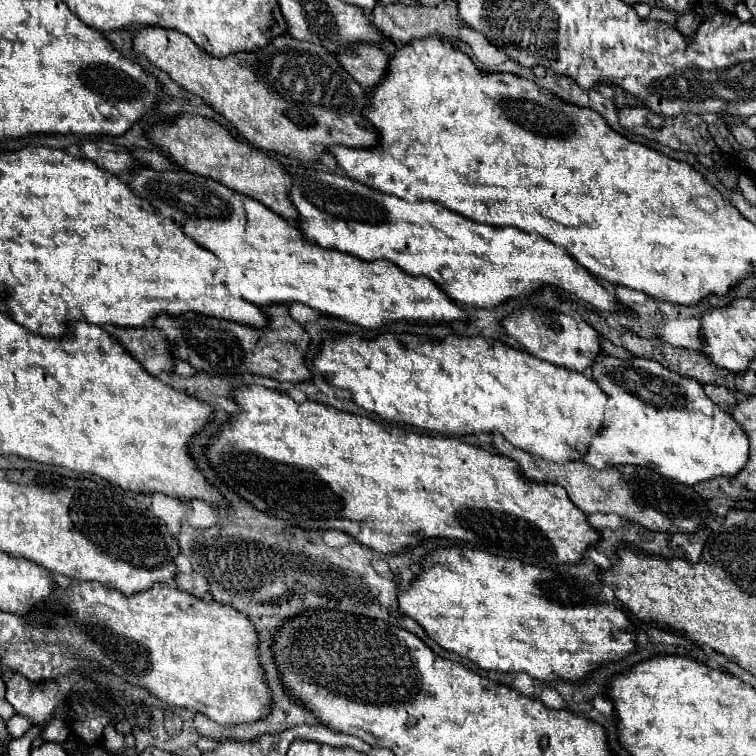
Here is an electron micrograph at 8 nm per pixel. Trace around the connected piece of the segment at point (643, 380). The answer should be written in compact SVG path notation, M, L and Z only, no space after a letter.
M599 353L591 365L593 379L601 391L609 397L603 425L589 443L589 451L583 455L587 465L603 469L607 465L643 465L657 469L659 475L683 483L697 485L701 481L725 475L735 475L747 463L747 437L739 425L725 413L719 405L711 403L703 393L703 385L695 379L683 377L657 361L651 359L617 359L605 353Z

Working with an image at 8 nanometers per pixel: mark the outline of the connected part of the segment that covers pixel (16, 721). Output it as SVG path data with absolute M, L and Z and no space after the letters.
M15 715L15 717L7 723L7 729L9 729L11 739L19 739L19 737L23 737L23 733L25 733L27 729L31 729L31 723L29 723L27 717Z

